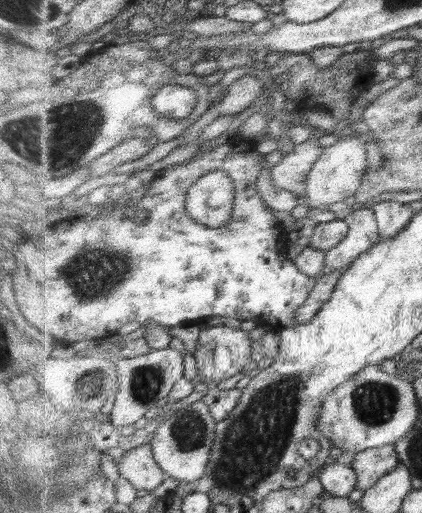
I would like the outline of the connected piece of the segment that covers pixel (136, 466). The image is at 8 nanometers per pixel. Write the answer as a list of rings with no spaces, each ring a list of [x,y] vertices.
[[[151,444],[126,451],[118,463],[119,471],[126,476],[136,489],[156,491],[171,475],[162,468],[155,458]]]

